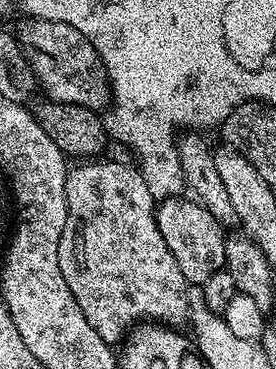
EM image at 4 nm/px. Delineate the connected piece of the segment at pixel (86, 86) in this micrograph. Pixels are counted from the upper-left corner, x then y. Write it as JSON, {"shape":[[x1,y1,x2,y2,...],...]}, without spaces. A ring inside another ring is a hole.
{"shape":[[22,18,16,29,16,37,24,50,24,58,28,58,28,66,32,66,35,81,41,91,42,88,46,91,49,99,56,103,76,103,95,110,107,107,111,94,106,68,92,42,88,42,80,30,72,30,72,26,55,20]]}

